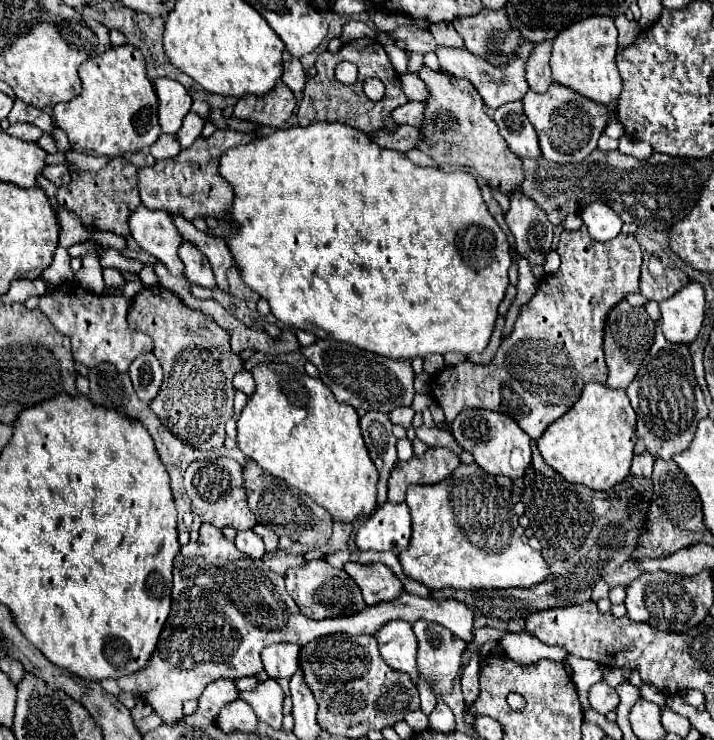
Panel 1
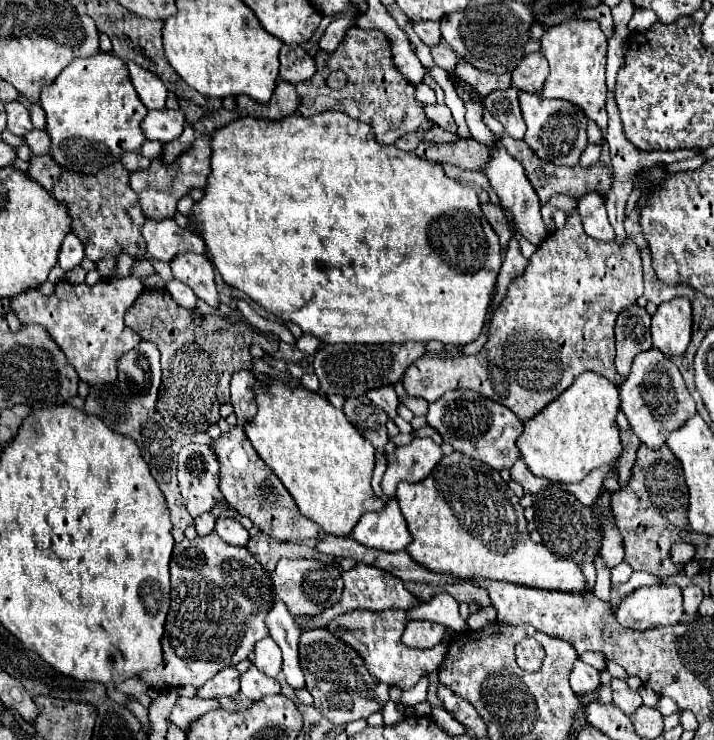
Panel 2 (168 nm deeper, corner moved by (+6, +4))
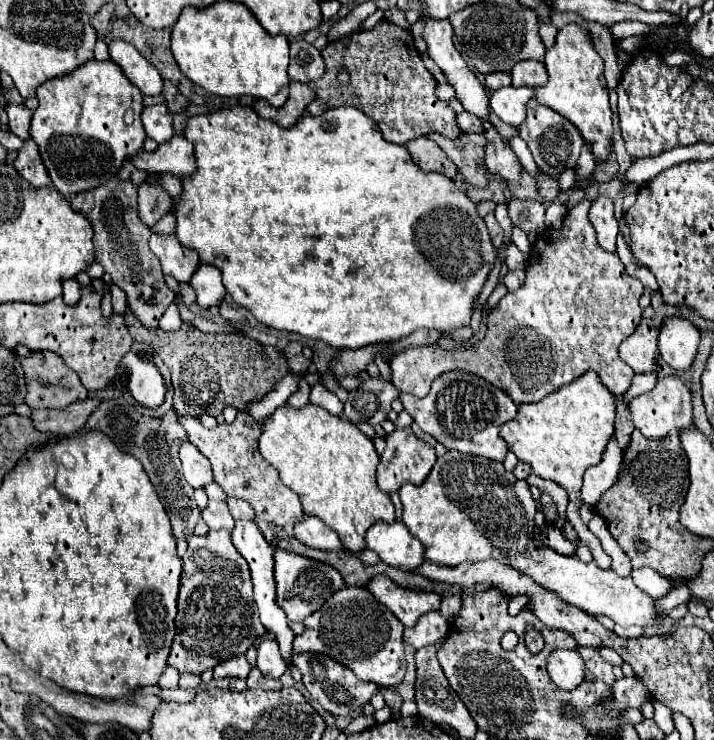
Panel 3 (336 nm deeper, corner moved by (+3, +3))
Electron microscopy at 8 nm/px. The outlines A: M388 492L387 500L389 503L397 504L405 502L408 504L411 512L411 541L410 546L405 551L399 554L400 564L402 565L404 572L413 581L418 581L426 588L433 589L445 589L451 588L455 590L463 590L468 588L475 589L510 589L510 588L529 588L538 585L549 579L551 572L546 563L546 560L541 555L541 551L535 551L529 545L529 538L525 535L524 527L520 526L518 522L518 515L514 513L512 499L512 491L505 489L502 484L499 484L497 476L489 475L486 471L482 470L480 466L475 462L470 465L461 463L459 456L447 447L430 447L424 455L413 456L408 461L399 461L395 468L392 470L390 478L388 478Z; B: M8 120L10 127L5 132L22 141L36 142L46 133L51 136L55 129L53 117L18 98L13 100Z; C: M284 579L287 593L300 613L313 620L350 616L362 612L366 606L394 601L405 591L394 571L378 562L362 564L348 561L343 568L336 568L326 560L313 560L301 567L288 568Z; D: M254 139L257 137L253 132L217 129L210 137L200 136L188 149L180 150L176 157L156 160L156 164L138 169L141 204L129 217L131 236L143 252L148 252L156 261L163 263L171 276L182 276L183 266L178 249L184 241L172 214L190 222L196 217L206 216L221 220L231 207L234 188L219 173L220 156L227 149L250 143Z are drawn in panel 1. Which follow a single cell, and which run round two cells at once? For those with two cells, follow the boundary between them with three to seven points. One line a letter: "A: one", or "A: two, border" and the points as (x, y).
A: two, border (461, 464), (438, 482), (411, 484), (404, 494), (405, 501)
B: two, border (10, 124), (17, 122), (33, 123), (45, 133)
C: two, border (343, 568), (357, 585), (362, 600), (366, 605)
D: two, border (141, 204), (148, 208), (166, 211), (171, 214)

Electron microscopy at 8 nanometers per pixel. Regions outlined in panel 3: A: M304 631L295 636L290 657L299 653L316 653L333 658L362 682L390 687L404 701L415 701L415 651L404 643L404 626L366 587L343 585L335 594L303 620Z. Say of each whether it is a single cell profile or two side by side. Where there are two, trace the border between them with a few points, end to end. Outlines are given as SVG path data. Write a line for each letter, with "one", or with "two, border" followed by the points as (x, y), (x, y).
A: two, border (404, 643), (404, 676), (399, 682), (389, 686)

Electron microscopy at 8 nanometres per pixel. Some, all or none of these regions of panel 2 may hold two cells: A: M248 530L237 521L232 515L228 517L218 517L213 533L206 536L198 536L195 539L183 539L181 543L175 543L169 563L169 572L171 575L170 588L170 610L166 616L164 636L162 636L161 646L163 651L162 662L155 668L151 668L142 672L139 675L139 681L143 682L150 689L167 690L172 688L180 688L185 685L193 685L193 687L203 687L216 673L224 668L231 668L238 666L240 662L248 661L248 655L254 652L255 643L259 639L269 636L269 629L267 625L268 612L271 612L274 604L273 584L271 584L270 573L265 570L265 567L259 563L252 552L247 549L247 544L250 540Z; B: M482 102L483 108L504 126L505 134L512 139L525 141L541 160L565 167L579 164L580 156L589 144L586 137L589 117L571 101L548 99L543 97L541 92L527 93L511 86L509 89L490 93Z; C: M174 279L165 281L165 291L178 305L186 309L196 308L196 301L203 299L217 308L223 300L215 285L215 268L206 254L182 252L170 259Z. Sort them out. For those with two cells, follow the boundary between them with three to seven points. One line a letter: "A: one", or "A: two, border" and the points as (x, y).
A: two, border (214, 532), (217, 532), (229, 544), (246, 548)
B: two, border (519, 91), (518, 103), (521, 117), (526, 125), (523, 139)
C: two, border (174, 278), (183, 282), (199, 297)

